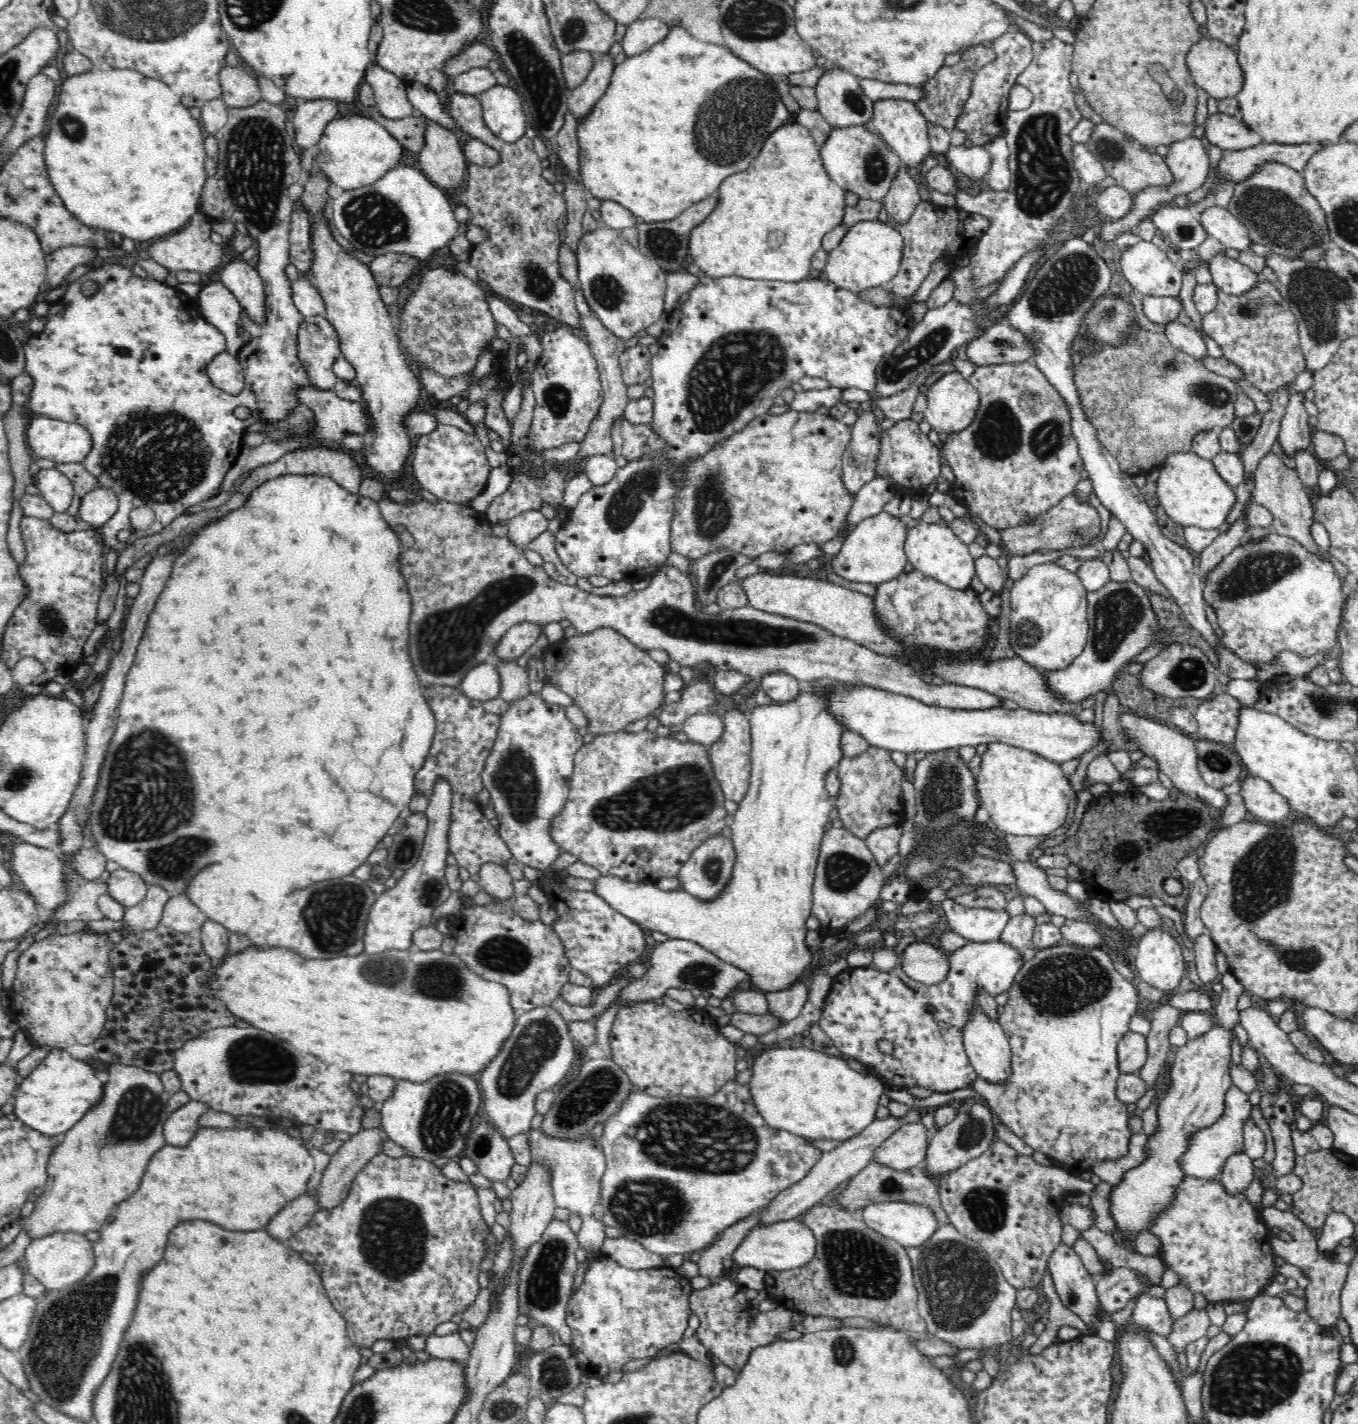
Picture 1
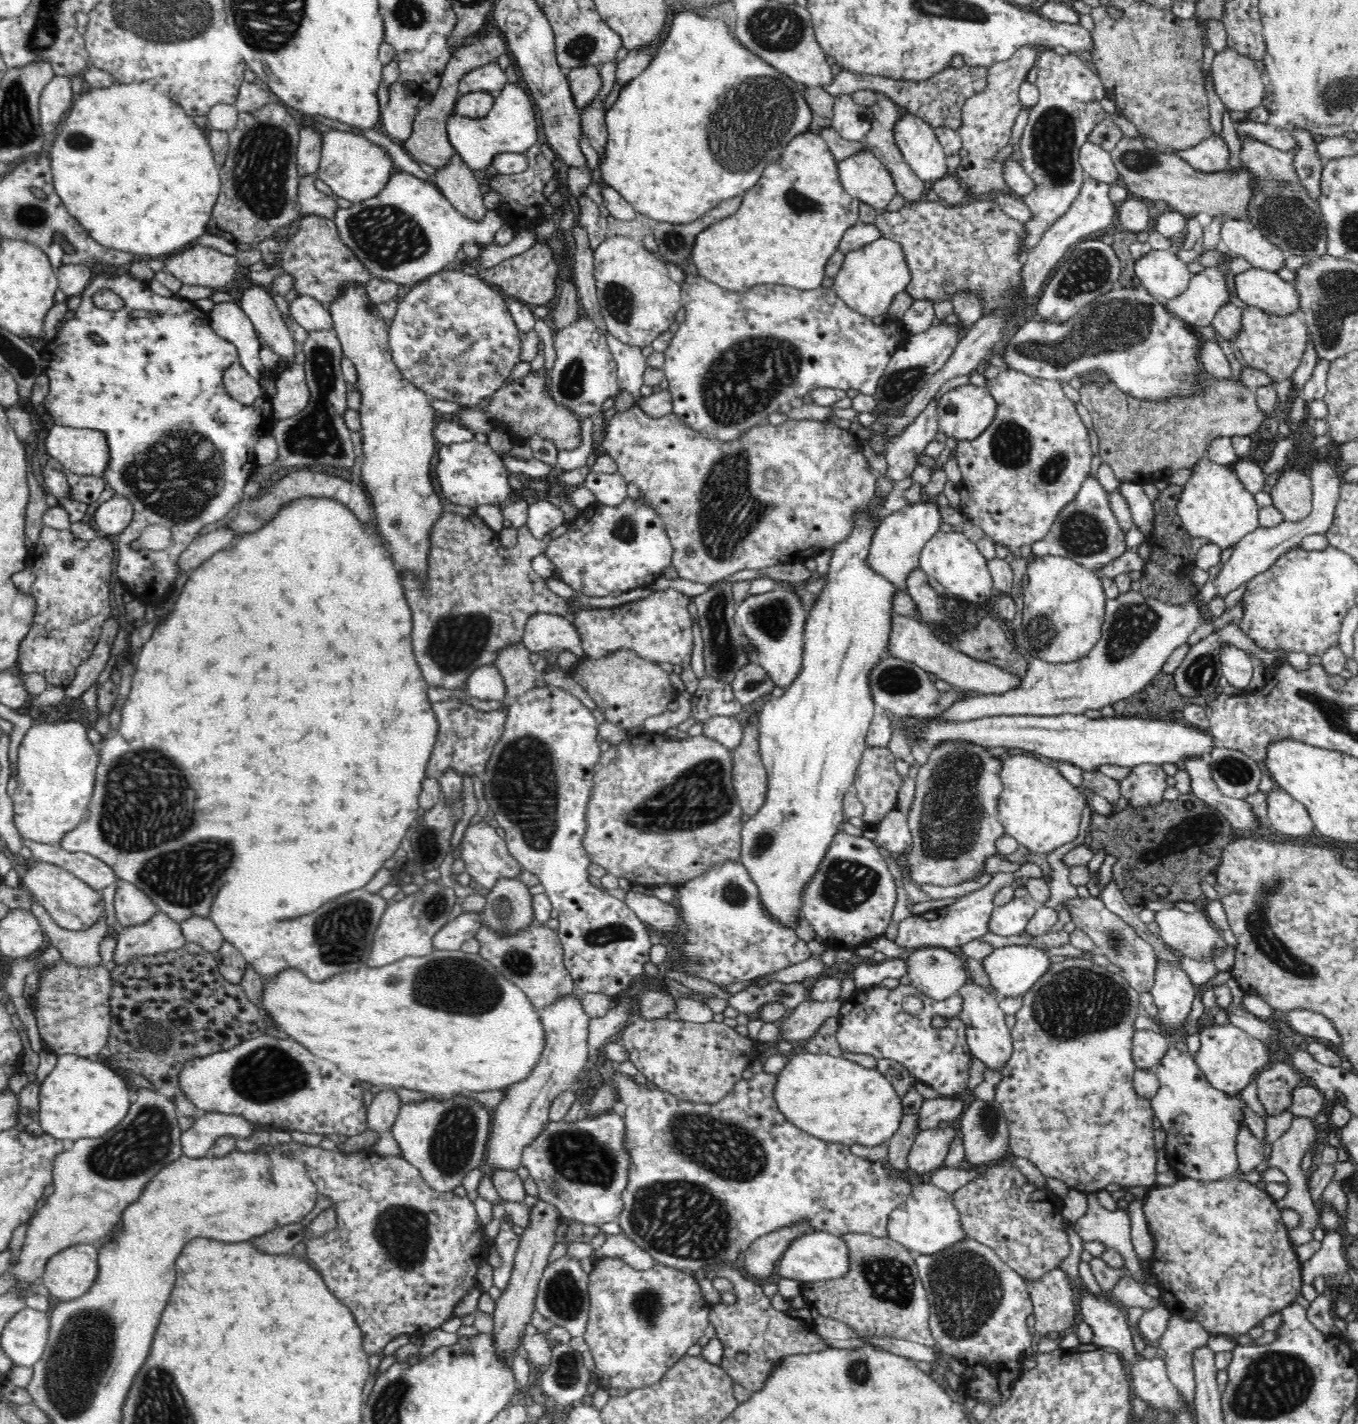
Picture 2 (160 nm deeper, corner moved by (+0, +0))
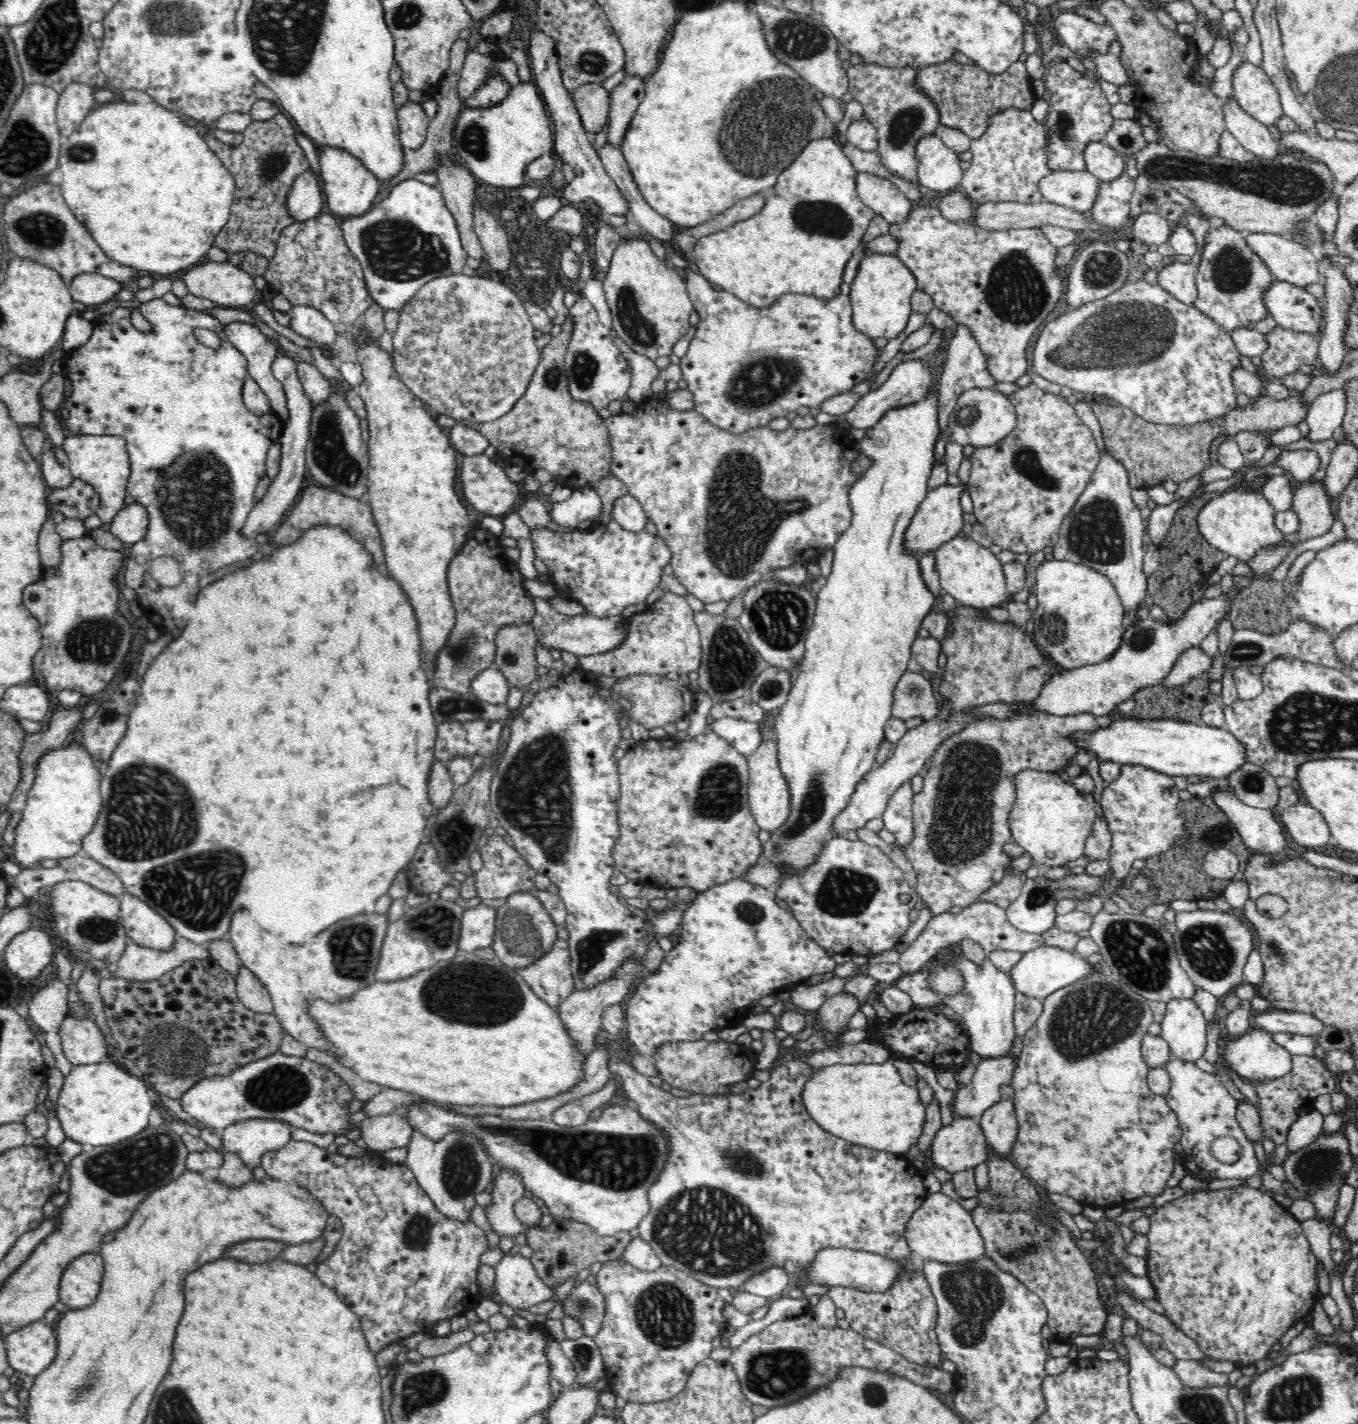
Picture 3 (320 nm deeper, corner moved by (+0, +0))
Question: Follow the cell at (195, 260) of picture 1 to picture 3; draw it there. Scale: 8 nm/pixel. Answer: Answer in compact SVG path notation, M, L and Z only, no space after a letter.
M226 261L224 264L218 262L200 262L194 268L188 268L186 274L182 276L182 280L186 282L189 292L194 296L212 300L216 306L222 308L252 308L254 300L256 300L257 288L254 285L253 276L250 276L244 269L237 264L232 266L232 263Z

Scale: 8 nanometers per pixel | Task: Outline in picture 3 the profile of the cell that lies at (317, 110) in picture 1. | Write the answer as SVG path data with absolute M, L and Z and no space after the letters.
M308 164L308 170L298 174L286 200L286 208L293 222L312 220L322 212L322 183Z

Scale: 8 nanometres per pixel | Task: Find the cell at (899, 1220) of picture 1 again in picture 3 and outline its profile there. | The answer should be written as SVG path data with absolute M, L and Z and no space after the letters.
M927 1192L924 1201L914 1210L914 1214L910 1216L910 1220L906 1222L906 1243L910 1245L912 1251L913 1262L918 1266L922 1261L945 1261L946 1264L964 1264L968 1260L978 1260L985 1254L985 1244L983 1236L980 1234L978 1227L973 1221L971 1211L963 1208L956 1200L944 1195L944 1193Z

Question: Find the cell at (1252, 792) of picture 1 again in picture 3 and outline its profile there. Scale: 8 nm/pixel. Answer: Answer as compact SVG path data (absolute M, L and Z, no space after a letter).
M1301 801L1296 806L1288 806L1288 808L1282 810L1280 818L1282 819L1284 830L1290 834L1296 844L1301 844L1308 848L1322 849L1324 846L1328 846L1328 842L1330 842L1330 827L1323 820L1322 814L1315 808L1310 808L1310 805Z

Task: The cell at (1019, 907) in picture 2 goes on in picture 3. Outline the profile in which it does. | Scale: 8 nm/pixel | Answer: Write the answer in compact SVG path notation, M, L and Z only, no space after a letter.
M1040 873L1034 879L1026 879L1023 882L1022 890L1020 892L1020 896L1016 898L1016 900L1012 901L1007 908L1006 918L1014 925L1018 930L1034 933L1034 934L1042 934L1046 932L1046 930L1050 930L1050 928L1054 927L1054 920L1056 920L1056 904L1058 904L1058 900L1062 900L1062 898L1067 898L1068 900L1079 902L1077 900L1085 900L1085 905L1090 905L1094 903L1097 905L1097 894L1102 894L1102 890L1105 891L1108 889L1104 888L1104 883L1106 883L1105 877L1097 877L1090 876L1088 873L1078 874L1078 875L1066 875L1058 880L1049 880L1047 877L1044 877L1042 873Z

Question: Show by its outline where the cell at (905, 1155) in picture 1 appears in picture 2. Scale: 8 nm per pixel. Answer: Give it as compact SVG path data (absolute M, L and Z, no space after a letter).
M952 1126L921 1130L914 1136L913 1148L907 1154L907 1166L916 1173L944 1167L950 1144L956 1136L959 1136L959 1133Z

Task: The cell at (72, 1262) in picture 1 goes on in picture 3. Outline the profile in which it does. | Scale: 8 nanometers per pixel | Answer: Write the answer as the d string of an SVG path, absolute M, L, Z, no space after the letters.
M84 1252L66 1266L60 1278L59 1301L70 1309L94 1304L102 1284L103 1260L100 1253Z

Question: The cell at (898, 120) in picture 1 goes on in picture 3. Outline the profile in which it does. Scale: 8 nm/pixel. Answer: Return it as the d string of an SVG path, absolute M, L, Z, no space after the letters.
M926 134L914 146L918 159L918 184L939 195L960 189L962 168L958 155L948 148L940 137Z

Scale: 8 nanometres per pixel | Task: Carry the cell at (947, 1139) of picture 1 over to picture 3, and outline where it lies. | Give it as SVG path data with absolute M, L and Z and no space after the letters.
M1002 1098L979 1117L983 1138L994 1156L1008 1157L1018 1136L1018 1119L1014 1116L1014 1103Z

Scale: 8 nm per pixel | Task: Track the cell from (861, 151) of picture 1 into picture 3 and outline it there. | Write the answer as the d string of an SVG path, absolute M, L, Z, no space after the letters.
M858 171L855 177L855 190L860 201L890 224L904 222L915 204L897 188L895 181L869 172Z

